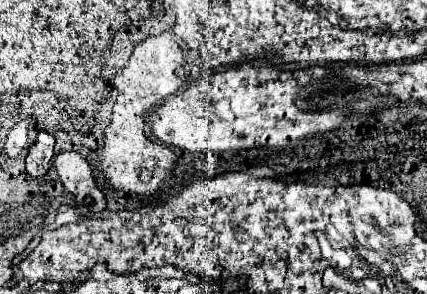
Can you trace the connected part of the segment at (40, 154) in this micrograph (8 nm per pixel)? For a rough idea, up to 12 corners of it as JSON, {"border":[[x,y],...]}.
{"border":[[41,131],[27,153],[27,173],[43,177],[55,139]]}

